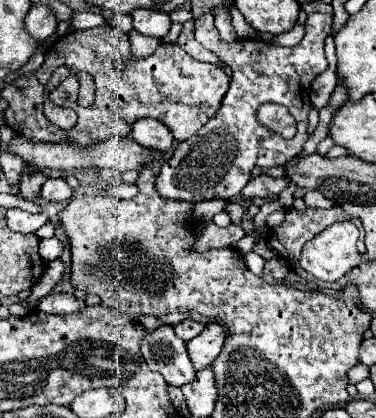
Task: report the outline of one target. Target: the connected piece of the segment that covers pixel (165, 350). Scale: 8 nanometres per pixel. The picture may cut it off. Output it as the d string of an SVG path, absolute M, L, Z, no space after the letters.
M171 326L153 330L141 344L141 354L149 370L159 372L169 386L181 388L195 378L197 370L191 364L187 346L175 336Z

